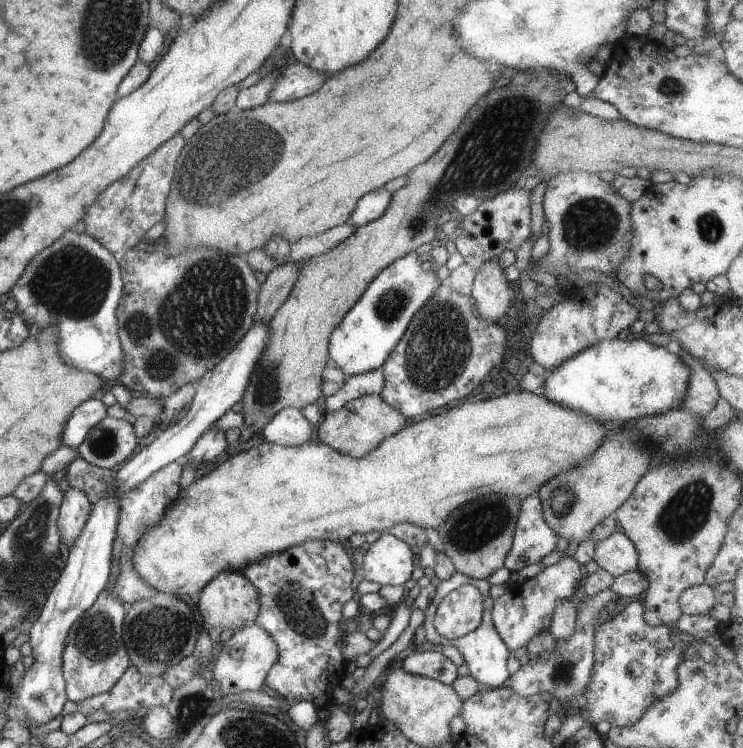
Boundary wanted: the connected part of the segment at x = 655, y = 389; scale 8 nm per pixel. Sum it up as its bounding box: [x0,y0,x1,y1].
[531,335,690,422]

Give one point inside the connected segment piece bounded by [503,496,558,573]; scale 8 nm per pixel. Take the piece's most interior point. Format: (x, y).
(532, 539)

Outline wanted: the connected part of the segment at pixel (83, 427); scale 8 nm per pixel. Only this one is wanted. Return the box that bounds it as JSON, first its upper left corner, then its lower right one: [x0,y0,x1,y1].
[58,398,107,449]

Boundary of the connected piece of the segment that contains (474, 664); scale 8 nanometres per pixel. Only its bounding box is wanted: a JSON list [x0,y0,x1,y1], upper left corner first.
[421,572,511,689]

